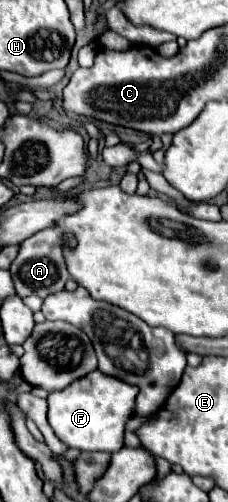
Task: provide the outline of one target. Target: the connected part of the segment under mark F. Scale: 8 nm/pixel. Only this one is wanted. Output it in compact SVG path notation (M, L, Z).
M100 370L72 382L64 390L48 396L48 424L60 442L82 452L118 452L124 440L124 424L134 412L136 386L124 384L118 378L106 376Z

